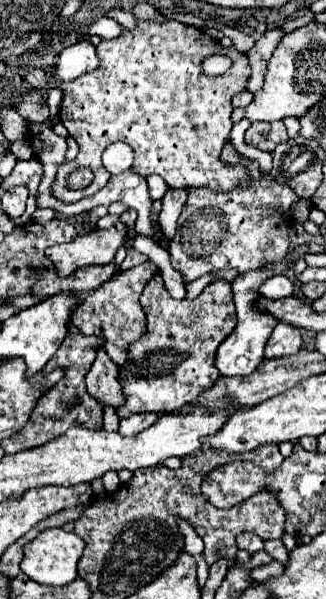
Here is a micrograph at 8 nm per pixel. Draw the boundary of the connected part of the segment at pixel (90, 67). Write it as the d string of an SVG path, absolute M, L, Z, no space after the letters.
M82 39L72 47L66 47L60 55L58 55L58 63L56 63L56 75L62 81L74 81L76 77L90 73L98 67L98 55L96 55L96 47L88 41Z

